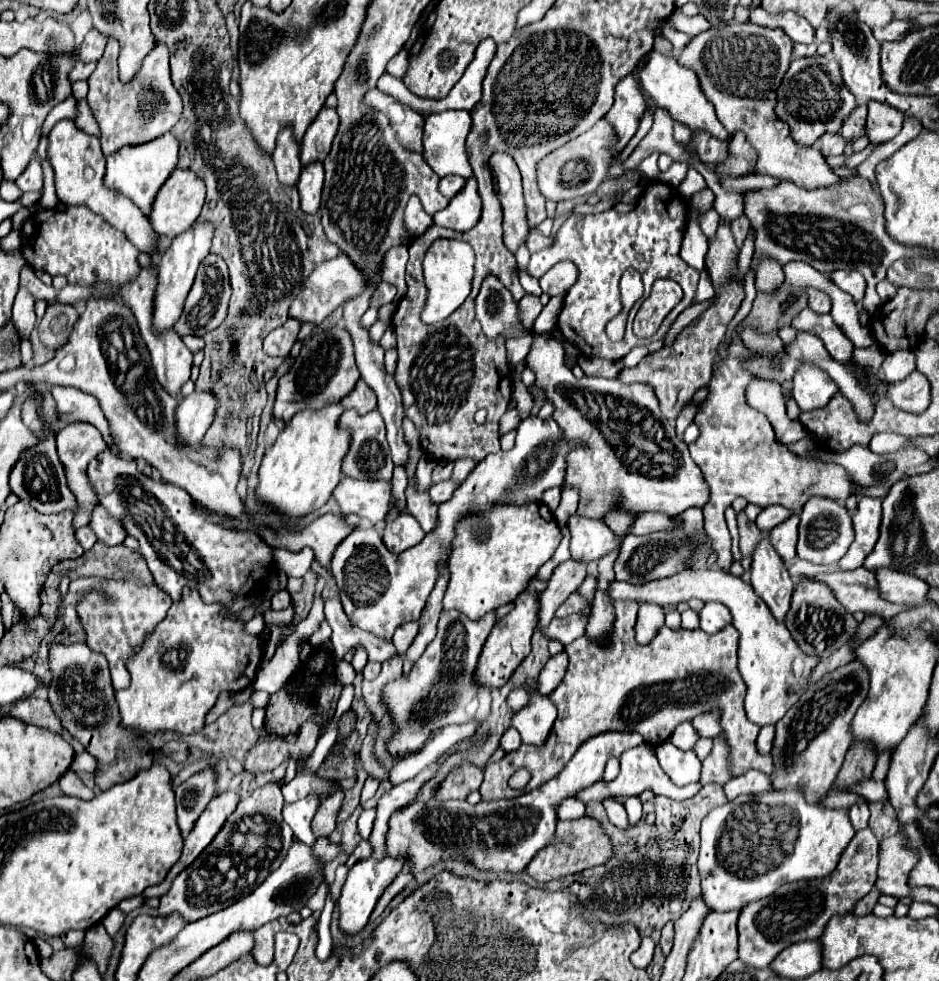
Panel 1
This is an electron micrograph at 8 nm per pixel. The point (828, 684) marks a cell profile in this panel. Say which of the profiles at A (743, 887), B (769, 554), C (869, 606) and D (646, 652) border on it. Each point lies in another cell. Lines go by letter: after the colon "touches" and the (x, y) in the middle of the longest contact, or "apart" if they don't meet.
A: touches (800, 792)
B: apart
C: apart
D: touches (772, 764)

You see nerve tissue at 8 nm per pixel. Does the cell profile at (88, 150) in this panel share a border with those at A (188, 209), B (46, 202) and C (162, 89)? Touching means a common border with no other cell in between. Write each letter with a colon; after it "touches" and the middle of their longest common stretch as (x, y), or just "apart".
A: touches (155, 229)
B: touches (54, 180)
C: touches (100, 146)

